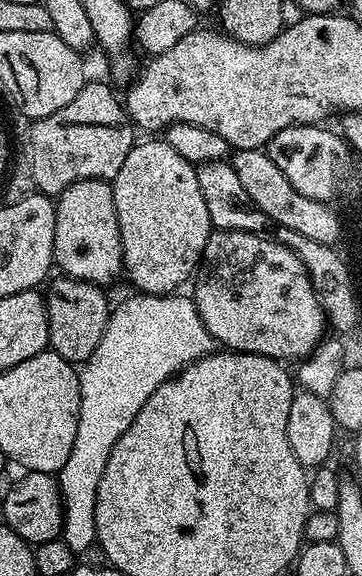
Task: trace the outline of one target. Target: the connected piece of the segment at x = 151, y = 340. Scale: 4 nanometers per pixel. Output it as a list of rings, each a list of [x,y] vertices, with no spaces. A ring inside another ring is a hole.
[[[141,293],[112,306],[103,339],[99,347],[79,369],[79,427],[71,455],[56,474],[57,486],[65,504],[65,518],[60,540],[71,547],[74,555],[97,545],[95,527],[95,499],[99,491],[99,479],[107,467],[107,459],[115,443],[131,427],[135,415],[143,411],[143,403],[155,395],[165,381],[201,357],[214,352],[215,342],[207,331],[192,296]]]

